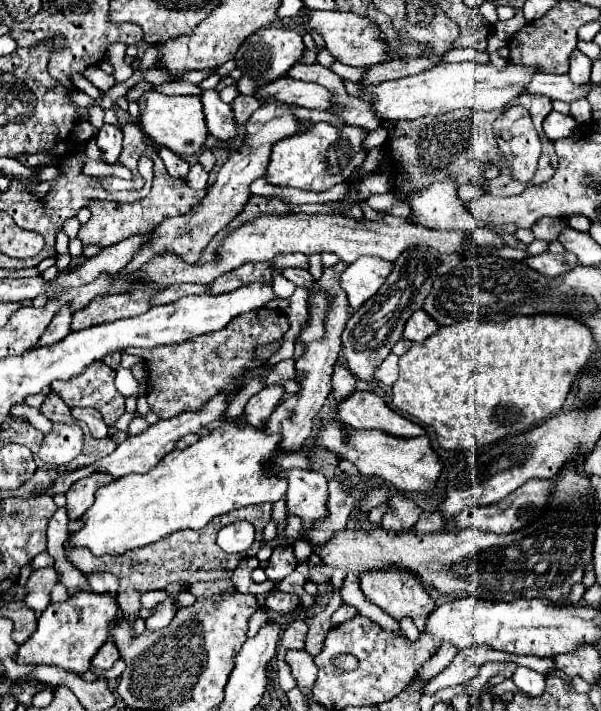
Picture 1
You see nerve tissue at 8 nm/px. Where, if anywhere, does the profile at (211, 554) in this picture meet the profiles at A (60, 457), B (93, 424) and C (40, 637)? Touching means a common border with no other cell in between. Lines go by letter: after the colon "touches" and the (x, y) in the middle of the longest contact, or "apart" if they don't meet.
A: apart
B: apart
C: touches (117, 605)

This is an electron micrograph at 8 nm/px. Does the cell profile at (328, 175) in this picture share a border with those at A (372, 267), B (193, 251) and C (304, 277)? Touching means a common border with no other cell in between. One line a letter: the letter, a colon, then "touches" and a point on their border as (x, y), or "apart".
A: apart
B: touches (271, 151)
C: apart

